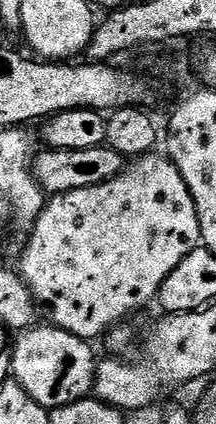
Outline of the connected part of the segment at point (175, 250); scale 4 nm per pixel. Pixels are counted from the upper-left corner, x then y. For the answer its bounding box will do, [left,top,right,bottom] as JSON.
[17,154,200,342]

